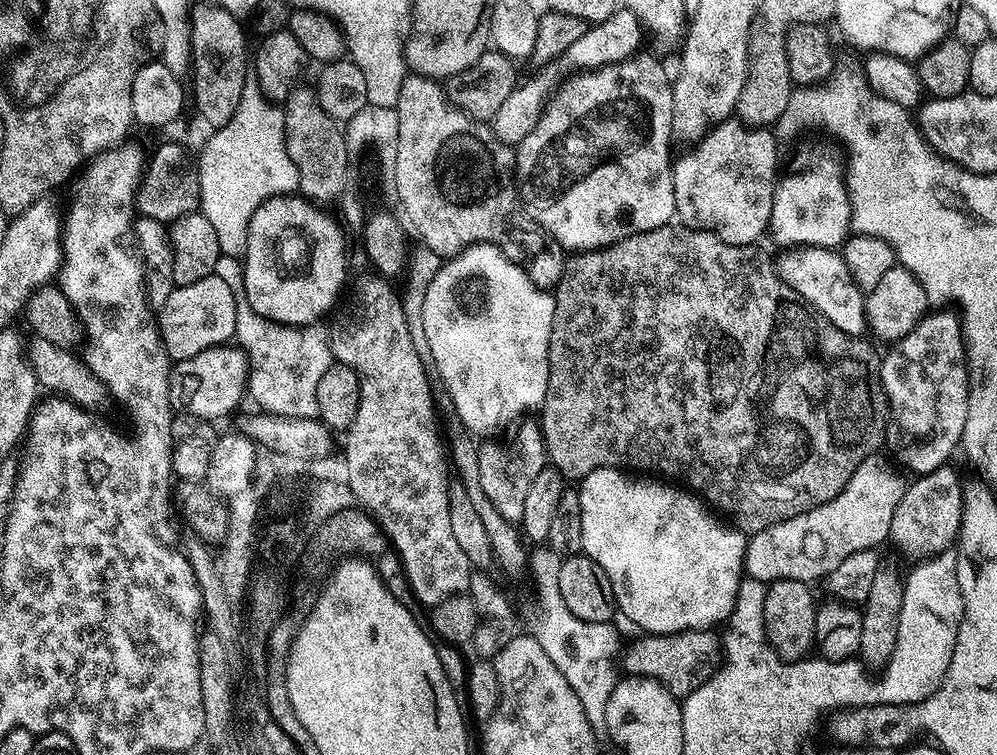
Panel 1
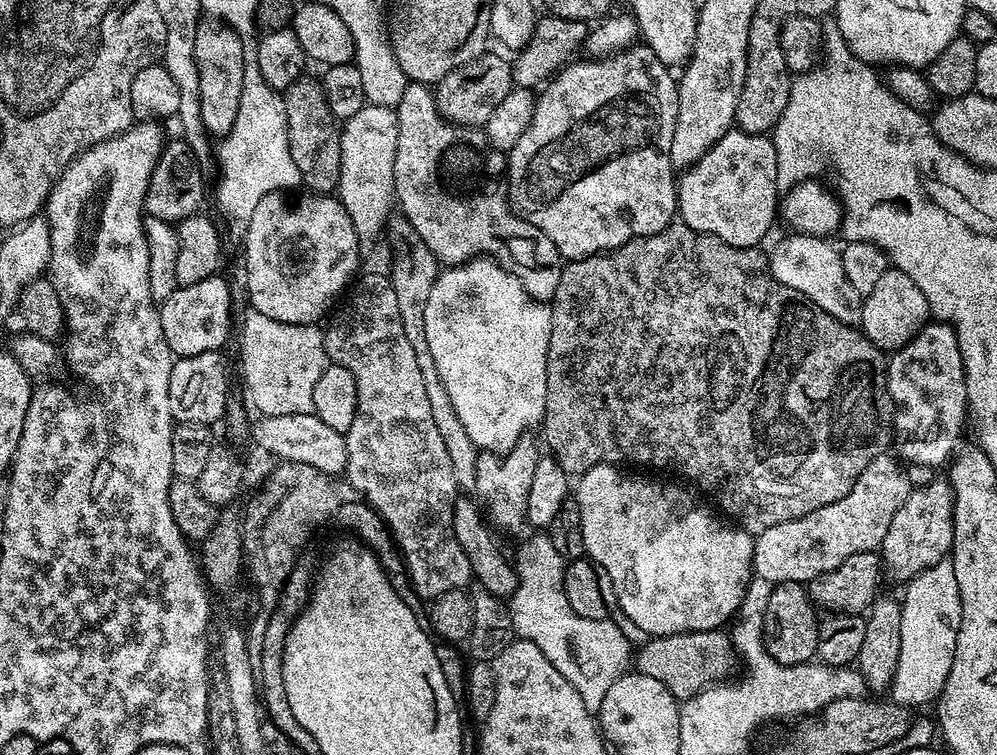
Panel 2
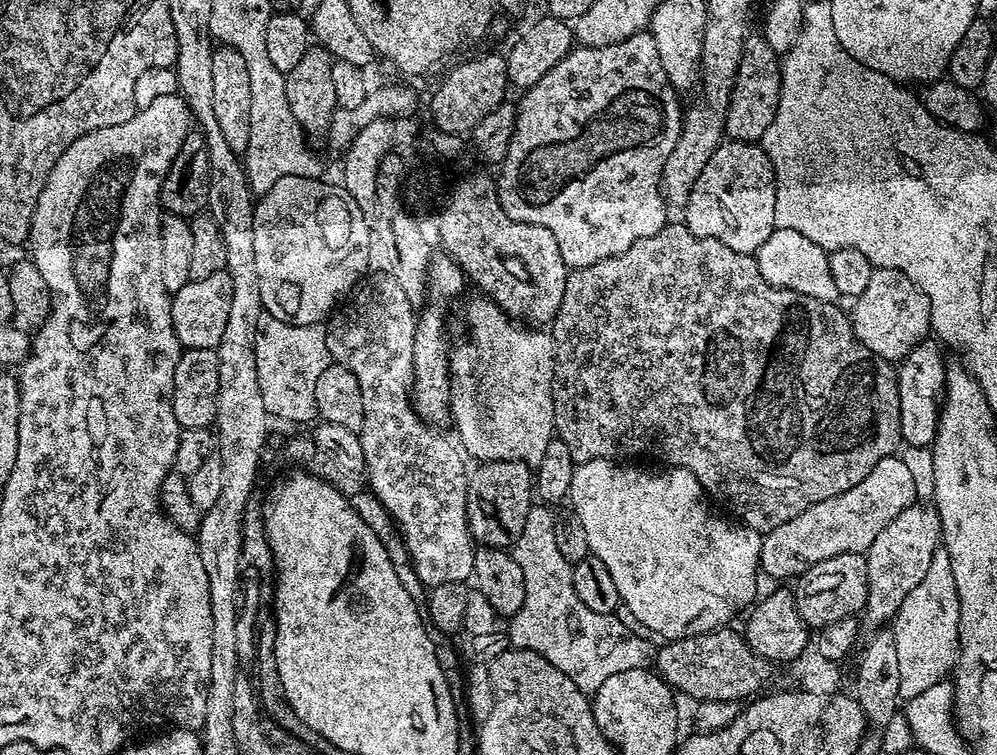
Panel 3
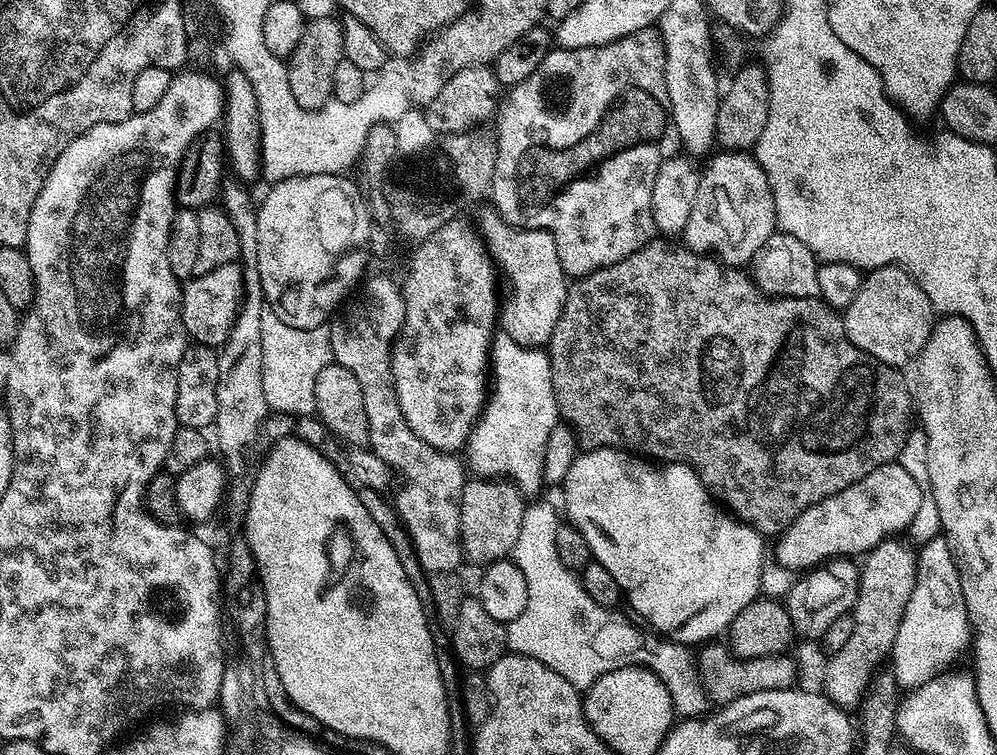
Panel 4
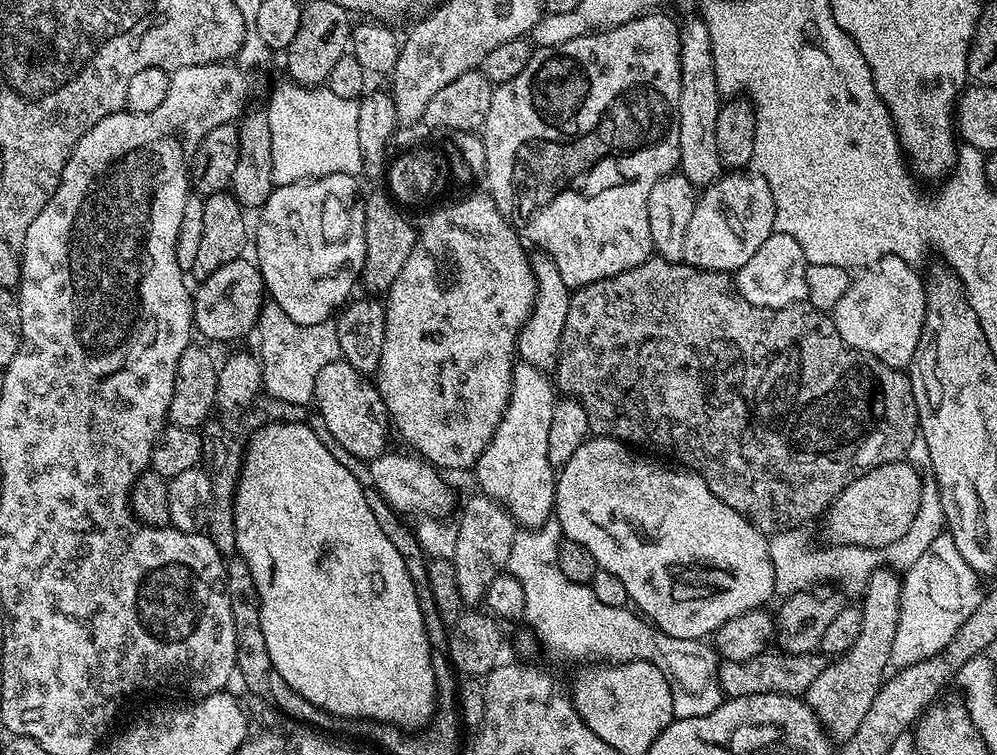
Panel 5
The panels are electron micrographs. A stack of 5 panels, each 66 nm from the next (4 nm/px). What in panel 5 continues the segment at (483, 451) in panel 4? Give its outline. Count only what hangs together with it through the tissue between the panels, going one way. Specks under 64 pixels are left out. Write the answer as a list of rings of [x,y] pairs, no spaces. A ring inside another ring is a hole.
[[[523,362],[512,369],[512,393],[492,441],[474,465],[479,491],[498,501],[517,525],[539,528],[556,506],[556,477],[548,457],[550,414],[558,399],[554,384],[541,369]]]

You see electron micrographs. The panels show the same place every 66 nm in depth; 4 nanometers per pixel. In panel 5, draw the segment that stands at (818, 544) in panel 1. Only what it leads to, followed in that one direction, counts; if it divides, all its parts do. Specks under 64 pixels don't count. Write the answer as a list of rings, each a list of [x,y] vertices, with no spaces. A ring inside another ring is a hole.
[[[908,462],[878,466],[862,474],[862,478],[850,482],[850,486],[846,486],[844,493],[827,509],[831,539],[863,548],[888,548],[898,542],[906,530],[910,530],[925,498],[924,484]]]

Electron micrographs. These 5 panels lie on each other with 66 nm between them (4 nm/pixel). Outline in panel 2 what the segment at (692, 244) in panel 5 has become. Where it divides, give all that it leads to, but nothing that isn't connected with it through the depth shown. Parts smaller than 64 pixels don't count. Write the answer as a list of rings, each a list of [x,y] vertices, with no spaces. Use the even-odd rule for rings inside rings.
[[[733,130],[725,133],[702,154],[691,168],[679,177],[676,190],[679,219],[696,232],[705,232],[717,236],[722,242],[739,248],[755,248],[760,239],[778,220],[778,205],[782,200],[782,192],[778,187],[778,162],[774,154],[771,135],[750,134]]]

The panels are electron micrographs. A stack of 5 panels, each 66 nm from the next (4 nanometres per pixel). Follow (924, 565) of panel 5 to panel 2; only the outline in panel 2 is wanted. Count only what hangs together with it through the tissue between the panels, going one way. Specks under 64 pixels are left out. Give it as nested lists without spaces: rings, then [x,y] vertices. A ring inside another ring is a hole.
[[[941,562],[907,581],[908,588],[902,595],[902,650],[898,654],[898,668],[892,679],[890,689],[891,703],[901,706],[908,704],[931,705],[944,688],[954,662],[954,646],[960,629],[962,602],[958,594],[958,578],[954,578],[954,566],[950,562]]]

